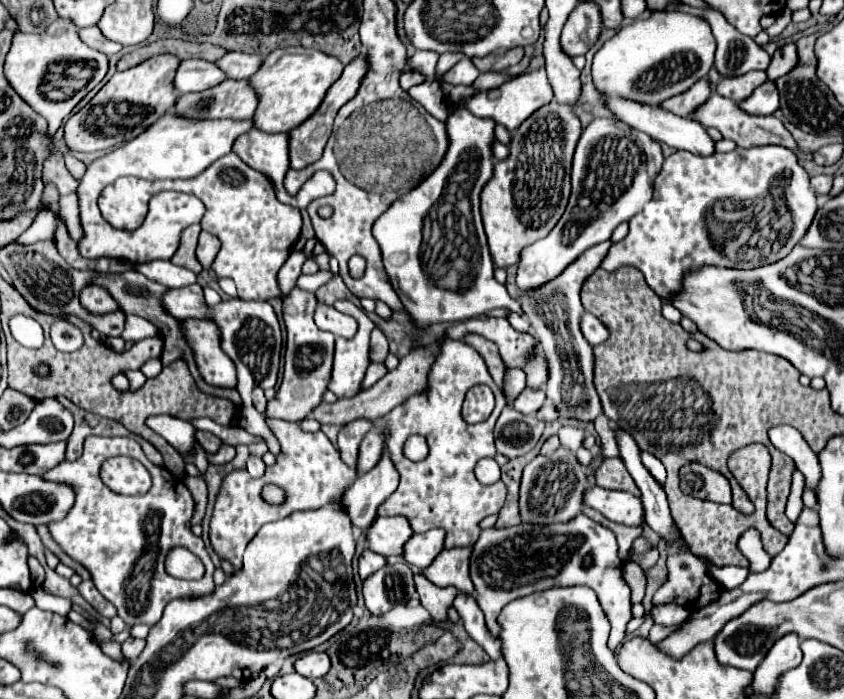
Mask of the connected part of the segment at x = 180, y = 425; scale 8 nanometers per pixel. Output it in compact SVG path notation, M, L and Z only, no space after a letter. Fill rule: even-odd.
M152 415L146 419L146 425L158 435L162 435L178 453L190 453L196 429L188 421L182 421L172 415Z

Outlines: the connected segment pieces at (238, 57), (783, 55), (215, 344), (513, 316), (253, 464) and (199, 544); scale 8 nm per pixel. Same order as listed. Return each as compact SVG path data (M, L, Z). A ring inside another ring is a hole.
M226 53L218 61L214 61L216 67L220 67L228 79L248 79L250 73L258 71L260 55L250 53Z
M784 43L780 49L776 49L776 53L772 55L772 61L766 69L768 79L778 79L782 77L786 71L790 71L798 61L796 55L796 45L794 43Z
M182 319L182 335L194 353L196 367L204 381L214 387L236 389L236 367L234 361L222 351L220 327L210 319Z
M508 311L508 323L514 327L514 329L518 329L518 331L530 331L530 323L522 317L522 315L518 315L518 313L514 313L514 311Z
M250 455L248 457L248 463L246 463L246 471L252 475L252 477L260 477L264 473L266 465L262 461L262 457L256 457L256 455Z
M86 437L84 453L80 459L68 463L62 461L54 469L42 475L44 481L64 483L76 495L70 513L62 521L48 523L52 539L62 551L76 563L84 565L96 589L106 601L110 601L126 625L154 625L160 621L164 607L174 599L200 599L212 595L216 585L212 581L214 565L204 549L204 541L190 531L190 517L194 511L194 499L182 479L174 477L166 467L152 465L142 453L140 445L130 437ZM126 455L146 465L152 475L152 489L146 495L124 497L112 493L100 479L100 465L108 457ZM172 547L186 547L202 563L205 574L198 581L180 581L166 573L164 559Z

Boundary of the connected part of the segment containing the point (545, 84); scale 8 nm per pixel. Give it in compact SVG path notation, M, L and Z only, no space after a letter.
M545 67L532 71L528 75L520 75L518 79L506 81L504 85L500 85L498 89L490 89L490 91L482 91L476 93L472 97L464 97L462 101L462 109L468 109L472 115L476 117L484 117L484 119L494 119L496 123L504 125L508 131L514 131L526 117L530 117L530 113L534 113L536 109L540 109L542 105L550 103L550 99L554 97L552 93L552 85L548 81Z

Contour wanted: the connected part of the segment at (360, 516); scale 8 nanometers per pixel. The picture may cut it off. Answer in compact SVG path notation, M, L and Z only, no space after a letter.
M384 447L384 453L376 467L364 475L358 475L358 479L352 483L352 487L344 493L344 505L348 507L348 515L352 525L360 529L368 529L370 521L376 517L376 509L394 489L398 487L400 475L390 459L388 447Z

